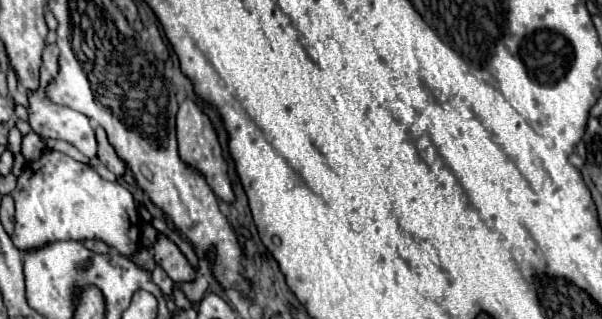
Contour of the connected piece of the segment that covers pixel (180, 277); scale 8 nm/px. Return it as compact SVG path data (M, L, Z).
M165 235L157 237L153 251L155 251L157 265L165 269L165 273L173 279L173 283L195 281L195 269L189 265L185 255L179 251L179 247L173 241L169 241Z

